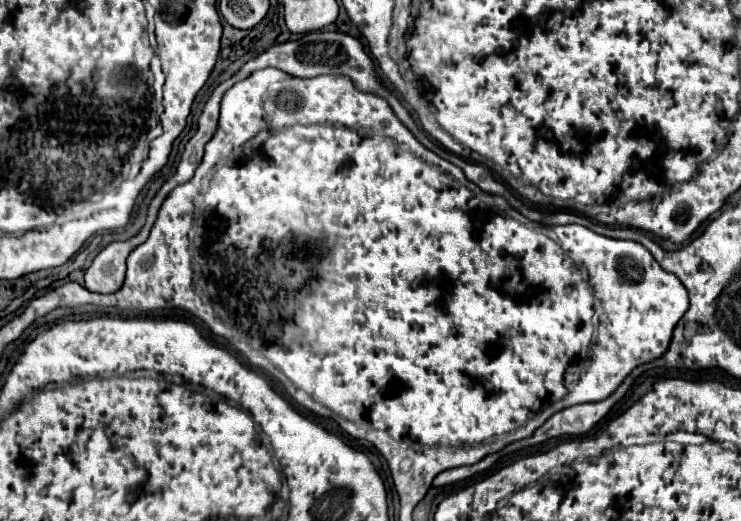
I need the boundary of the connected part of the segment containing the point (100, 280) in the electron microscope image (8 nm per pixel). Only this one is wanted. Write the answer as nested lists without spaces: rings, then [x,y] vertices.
[[[148,228],[140,230],[134,238],[128,238],[124,242],[110,242],[86,270],[86,288],[98,294],[112,294],[122,288],[126,276],[126,258],[142,240],[146,240],[146,236]]]

